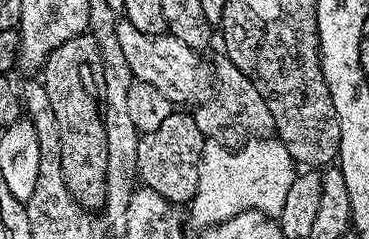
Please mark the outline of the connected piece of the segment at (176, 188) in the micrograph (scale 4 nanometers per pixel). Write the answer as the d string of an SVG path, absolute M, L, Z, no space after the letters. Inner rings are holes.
M172 111L170 118L165 118L155 130L143 133L137 142L135 175L138 177L139 183L143 187L160 194L162 198L168 200L173 206L187 205L194 198L194 194L198 190L198 166L206 143L204 135L198 130L194 116L184 112L187 111Z

